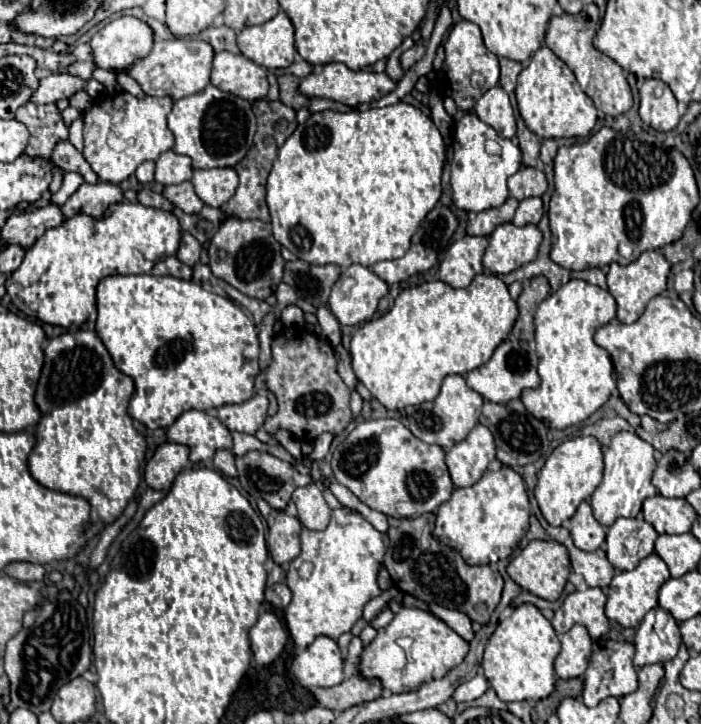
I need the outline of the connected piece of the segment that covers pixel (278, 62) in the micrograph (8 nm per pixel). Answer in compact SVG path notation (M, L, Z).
M284 12L260 26L248 26L238 34L240 52L264 68L286 68L294 62L294 26Z

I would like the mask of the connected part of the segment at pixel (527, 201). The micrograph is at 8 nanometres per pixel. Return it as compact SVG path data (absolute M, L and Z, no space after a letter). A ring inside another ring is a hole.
M524 198L516 210L514 224L516 226L526 226L526 224L538 224L544 214L544 206L540 198Z

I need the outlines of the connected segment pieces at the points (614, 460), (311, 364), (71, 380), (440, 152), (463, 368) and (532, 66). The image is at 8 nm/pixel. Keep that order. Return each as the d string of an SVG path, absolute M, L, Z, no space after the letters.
M618 432L612 438L612 444L604 452L604 464L606 464L604 480L596 488L596 492L592 494L590 504L592 504L592 510L594 510L594 518L602 526L610 526L616 518L638 516L638 512L642 508L642 502L646 498L658 494L658 490L650 482L652 472L656 468L654 448L652 448L652 444L648 444L646 440L642 440L634 432Z
M284 330L272 340L272 364L256 378L256 388L268 388L278 398L278 412L266 418L264 428L274 434L278 428L288 430L300 442L314 442L320 434L342 434L350 420L350 388L336 372L336 358L330 342L306 330Z
M92 330L56 336L48 342L44 354L46 362L36 388L36 404L42 412L42 420L36 432L36 446L28 458L30 474L50 490L86 498L92 506L92 524L98 520L110 524L134 496L146 456L146 440L134 430L132 418L128 416L128 400L134 394L134 382L114 366L102 340Z
M392 104L386 108L370 108L366 112L334 112L334 110L324 110L324 112L316 112L308 118L306 124L298 126L294 130L294 134L284 142L284 146L280 148L274 166L268 174L266 182L266 204L272 216L272 228L274 228L274 238L288 248L294 256L298 256L304 262L310 264L336 264L340 268L346 268L350 264L362 264L362 266L372 266L374 262L380 260L394 260L406 254L406 250L410 248L410 240L414 236L414 232L418 230L420 222L426 218L426 214L434 208L434 204L440 200L442 194L442 186L440 186L440 176L442 176L442 168L444 168L444 160L446 160L446 146L444 140L438 132L438 128L434 126L434 122L430 120L430 116L426 116L422 110L414 108L412 104Z
M478 274L466 288L452 288L442 280L424 282L402 290L394 300L392 310L366 322L354 332L350 342L352 368L356 378L388 410L402 410L412 404L422 404L440 394L440 384L448 374L466 374L482 366L482 362L488 362L496 346L510 334L516 318L518 306L510 296L508 286L494 274Z
M540 46L530 64L518 74L516 100L528 130L540 138L588 136L596 124L594 102L582 92L574 72L548 46Z

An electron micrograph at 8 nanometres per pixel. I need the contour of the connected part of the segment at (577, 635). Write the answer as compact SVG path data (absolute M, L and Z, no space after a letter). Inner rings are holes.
M582 624L572 626L566 634L560 636L562 650L554 662L556 674L560 678L578 678L586 672L592 652L592 638Z

